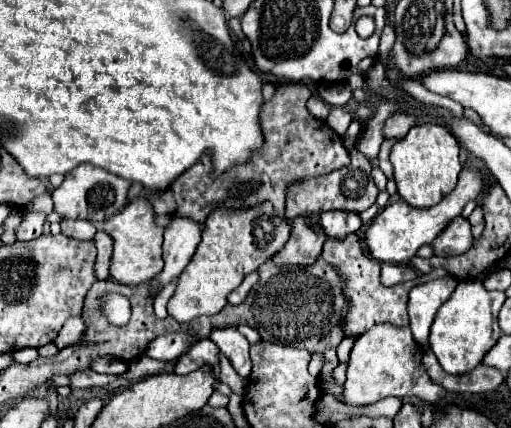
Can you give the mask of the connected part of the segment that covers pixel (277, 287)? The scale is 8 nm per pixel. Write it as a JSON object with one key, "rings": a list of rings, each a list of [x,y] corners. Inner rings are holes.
{"rings":[[[317,258],[315,264],[311,266],[281,266],[281,264],[275,264],[271,260],[267,260],[261,268],[259,268],[259,282],[253,286],[253,290],[249,292],[249,296],[245,298],[245,302],[241,302],[239,306],[231,306],[227,304],[219,314],[215,316],[201,316],[201,318],[195,318],[187,324],[187,328],[195,330],[197,332],[197,338],[205,338],[209,336],[209,330],[213,330],[213,326],[237,326],[237,324],[247,324],[251,326],[253,330],[257,330],[261,334],[261,338],[269,340],[269,342],[277,342],[281,346],[293,346],[293,348],[305,348],[309,350],[311,354],[315,352],[323,352],[325,356],[325,366],[323,366],[323,372],[321,372],[321,380],[329,386],[329,394],[333,396],[341,396],[343,394],[343,386],[335,384],[335,378],[333,378],[333,370],[335,366],[339,364],[337,360],[337,354],[335,354],[335,348],[339,346],[339,342],[343,340],[343,330],[335,330],[335,328],[341,328],[345,324],[345,292],[343,292],[343,274],[331,266],[329,262],[325,262],[323,258]]]}

